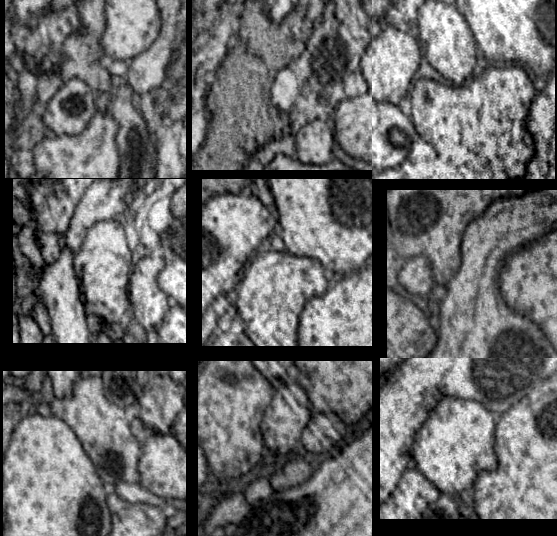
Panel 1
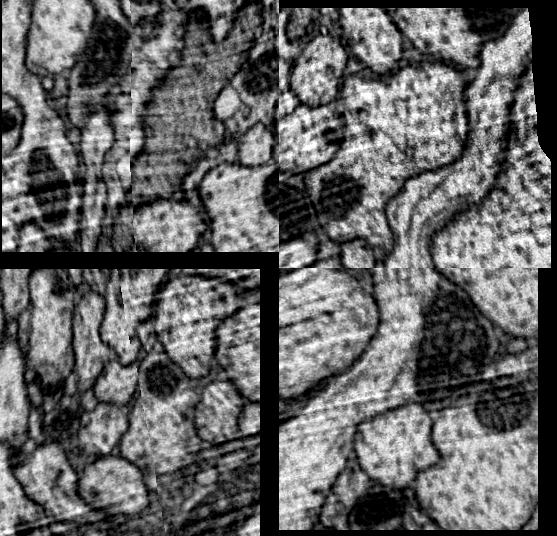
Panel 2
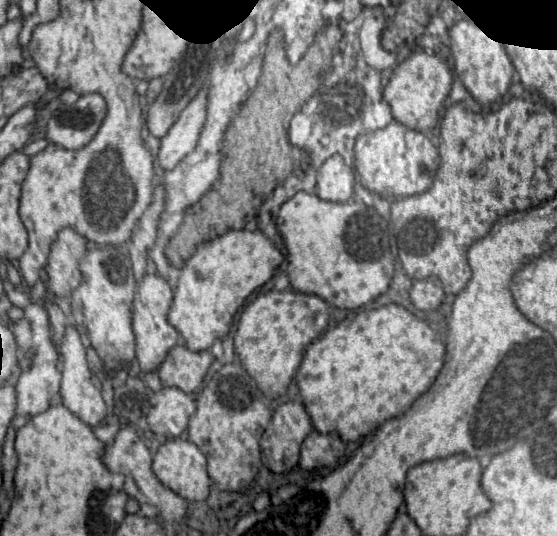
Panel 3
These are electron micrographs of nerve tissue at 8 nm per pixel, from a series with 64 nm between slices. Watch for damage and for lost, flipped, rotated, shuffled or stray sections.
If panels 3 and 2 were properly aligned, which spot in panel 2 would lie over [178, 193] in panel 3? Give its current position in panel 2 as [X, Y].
[112, 186]

